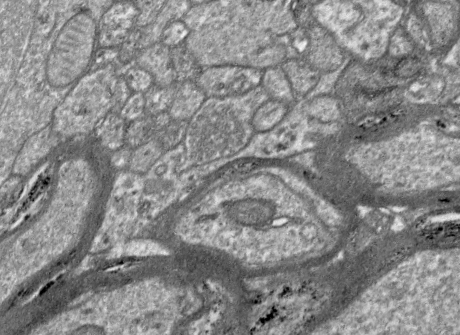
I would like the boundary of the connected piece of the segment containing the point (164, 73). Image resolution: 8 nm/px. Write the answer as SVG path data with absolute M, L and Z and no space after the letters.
M161 42L143 50L138 50L133 65L148 71L157 86L177 85L175 84L175 72L170 56L170 48Z

